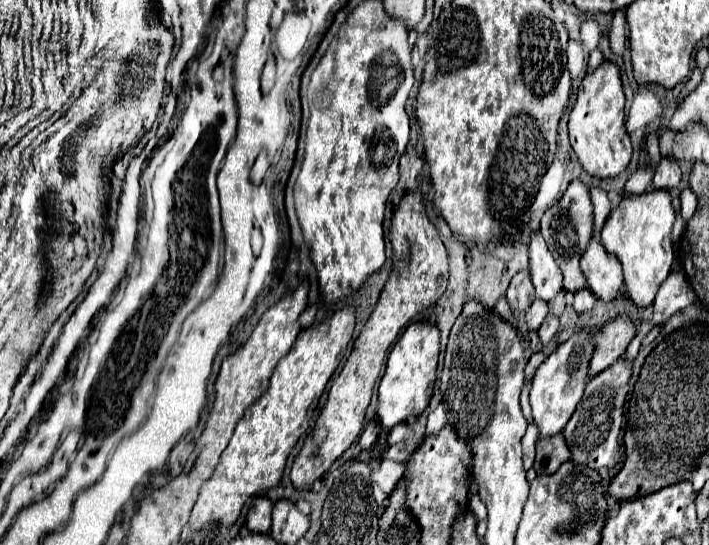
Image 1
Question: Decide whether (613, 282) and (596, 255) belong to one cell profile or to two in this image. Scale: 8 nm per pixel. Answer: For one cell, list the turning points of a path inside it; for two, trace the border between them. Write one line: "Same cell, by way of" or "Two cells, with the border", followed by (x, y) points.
Same cell, by way of (610, 267)

